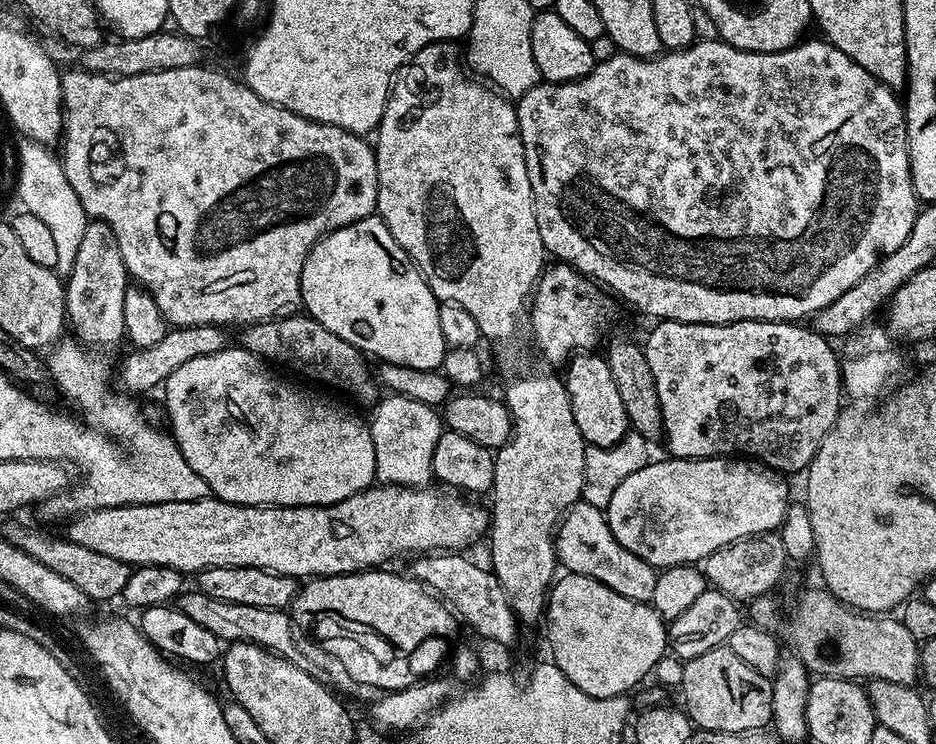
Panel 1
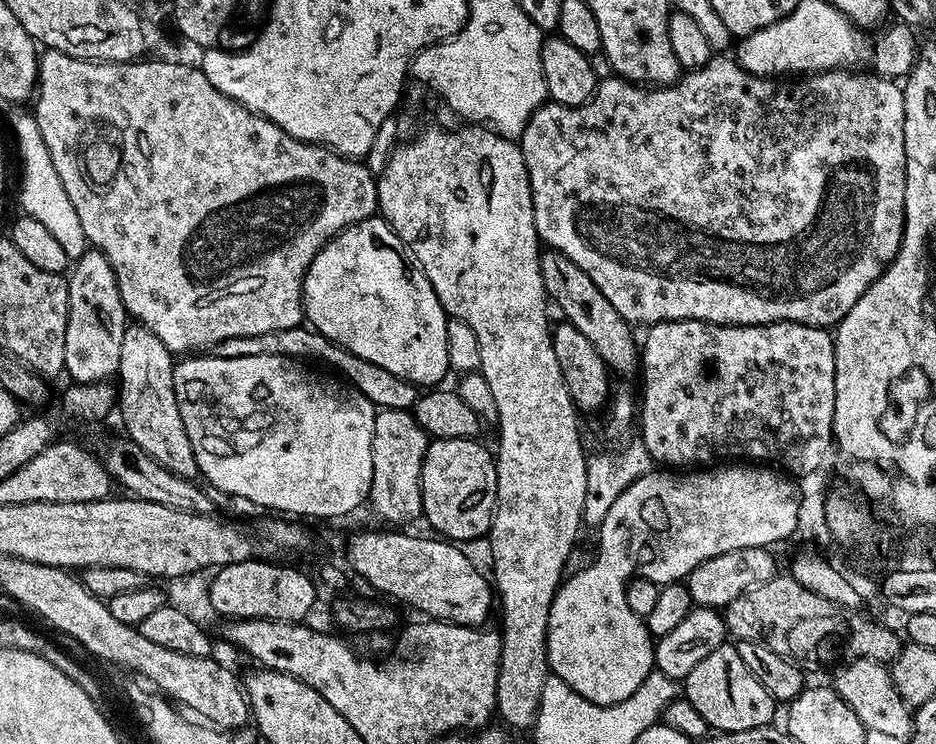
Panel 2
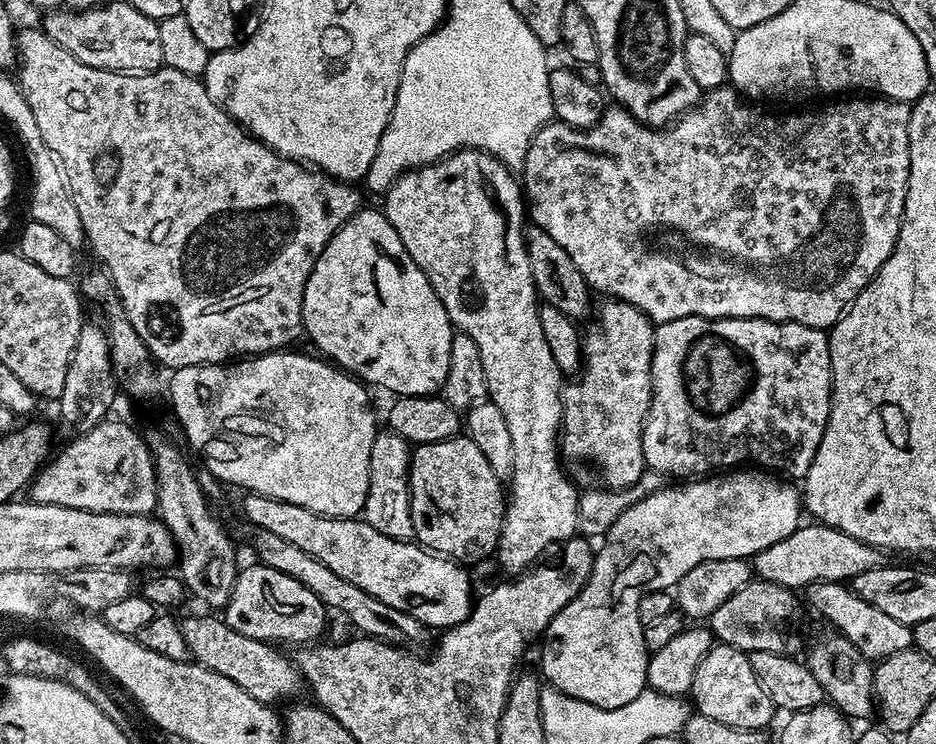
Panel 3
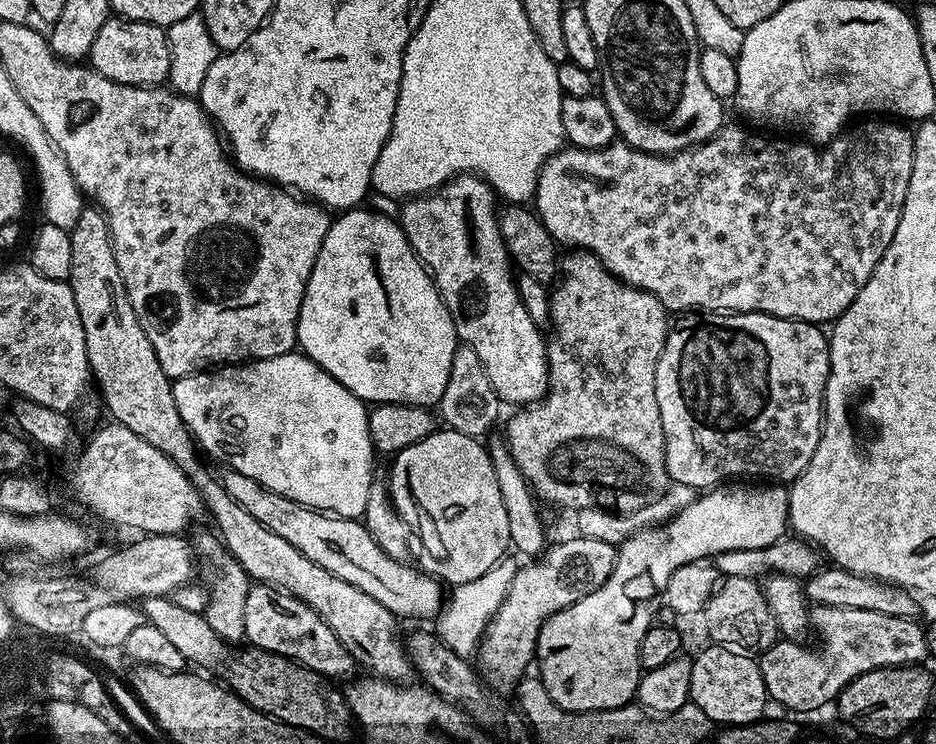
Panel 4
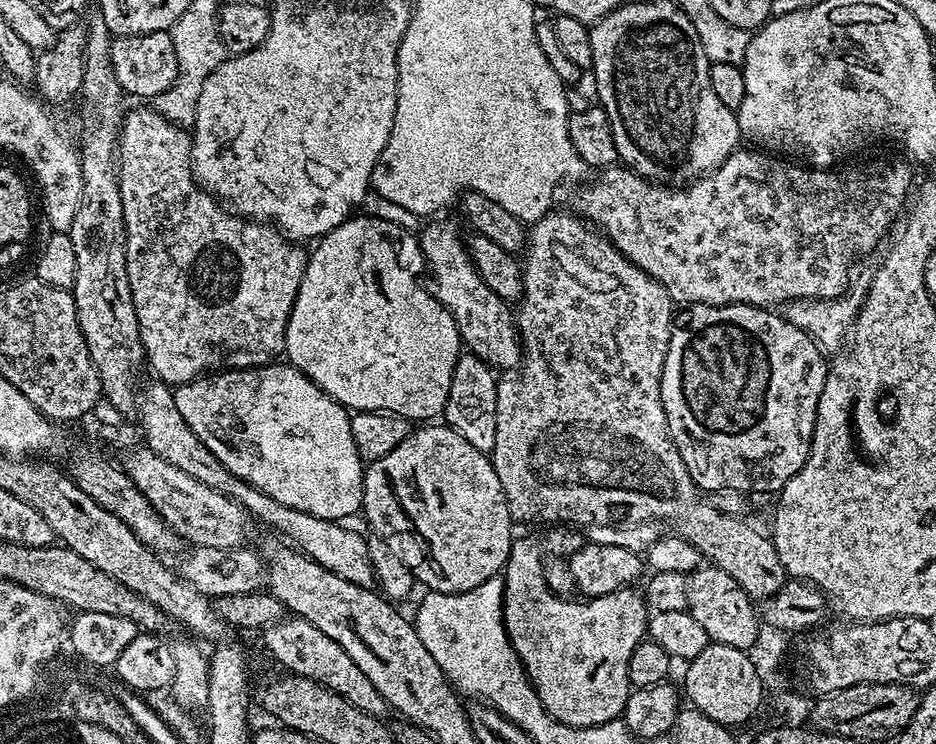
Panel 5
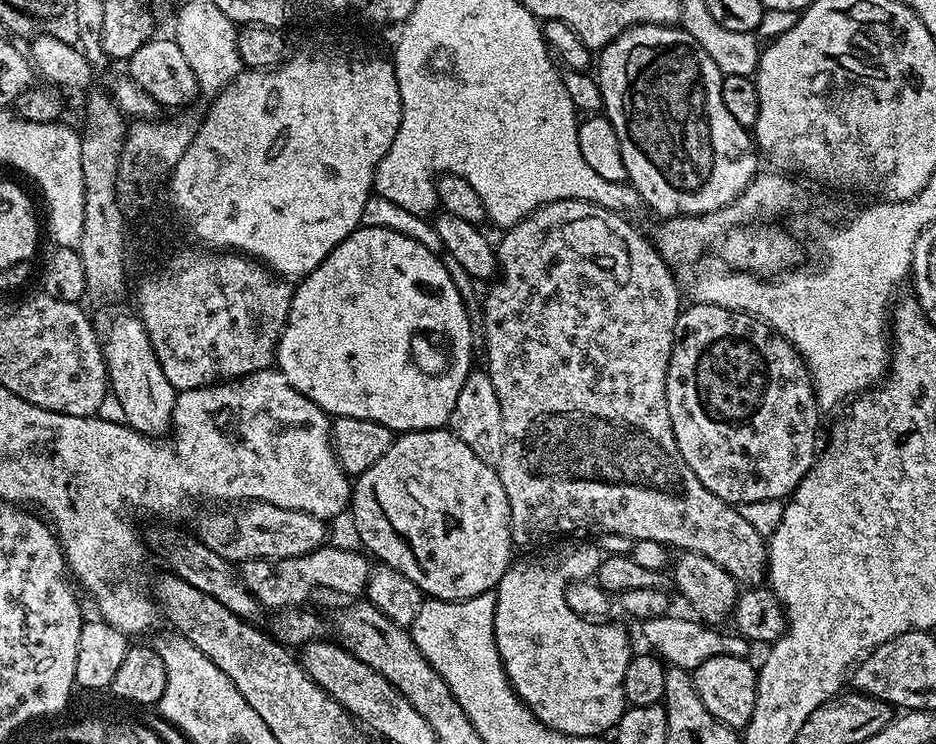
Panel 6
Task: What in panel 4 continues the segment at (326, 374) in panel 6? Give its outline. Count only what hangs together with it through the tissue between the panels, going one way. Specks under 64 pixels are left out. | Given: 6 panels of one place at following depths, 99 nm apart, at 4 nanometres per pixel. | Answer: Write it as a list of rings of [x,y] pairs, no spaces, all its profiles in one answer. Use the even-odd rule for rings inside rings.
[[[357,206],[351,210],[341,211],[333,219],[332,225],[328,227],[326,238],[322,242],[322,250],[318,250],[318,258],[314,262],[314,270],[310,274],[302,298],[300,317],[296,327],[296,342],[299,351],[303,352],[305,356],[309,356],[322,370],[326,370],[326,374],[330,374],[335,380],[342,382],[342,386],[346,386],[346,390],[350,390],[358,399],[369,405],[409,404],[431,409],[433,406],[439,405],[442,390],[446,390],[446,382],[450,379],[450,362],[454,362],[454,350],[458,346],[458,337],[452,321],[451,310],[444,304],[439,290],[436,289],[435,280],[416,257],[416,251],[410,246],[399,223],[391,216],[384,216],[367,207]]]

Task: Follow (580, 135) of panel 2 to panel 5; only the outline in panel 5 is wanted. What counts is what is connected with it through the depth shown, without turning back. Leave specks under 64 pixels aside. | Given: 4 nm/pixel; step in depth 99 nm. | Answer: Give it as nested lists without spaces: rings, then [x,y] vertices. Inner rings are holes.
[[[748,146],[737,147],[736,151],[731,152],[726,158],[726,162],[722,162],[720,166],[715,168],[714,171],[708,173],[706,176],[701,176],[700,179],[692,181],[690,184],[683,186],[669,186],[667,184],[657,184],[651,180],[648,180],[644,176],[639,176],[637,172],[632,171],[627,166],[613,166],[611,168],[603,169],[599,173],[600,176],[597,180],[589,179],[584,189],[576,196],[576,208],[575,211],[579,213],[581,217],[587,223],[595,226],[599,231],[603,232],[607,236],[608,241],[613,244],[622,255],[626,257],[630,262],[634,262],[639,268],[646,274],[650,274],[650,278],[654,278],[658,283],[662,285],[665,290],[670,294],[670,298],[677,304],[685,304],[685,306],[691,306],[693,304],[754,304],[757,306],[776,306],[772,304],[781,304],[781,306],[787,305],[789,302],[794,300],[834,300],[838,296],[844,295],[845,292],[849,291],[850,284],[848,284],[848,275],[852,272],[852,263],[855,262],[859,256],[864,256],[867,252],[872,252],[880,244],[880,239],[888,232],[888,227],[892,224],[892,219],[899,214],[900,211],[903,213],[904,199],[908,196],[908,187],[912,184],[912,172],[908,169],[909,161],[904,160],[892,160],[889,164],[872,164],[868,168],[868,172],[864,168],[848,168],[845,172],[841,170],[829,170],[827,168],[809,168],[799,162],[793,162],[788,158],[781,158],[776,154],[769,154],[763,150],[753,150]]]

